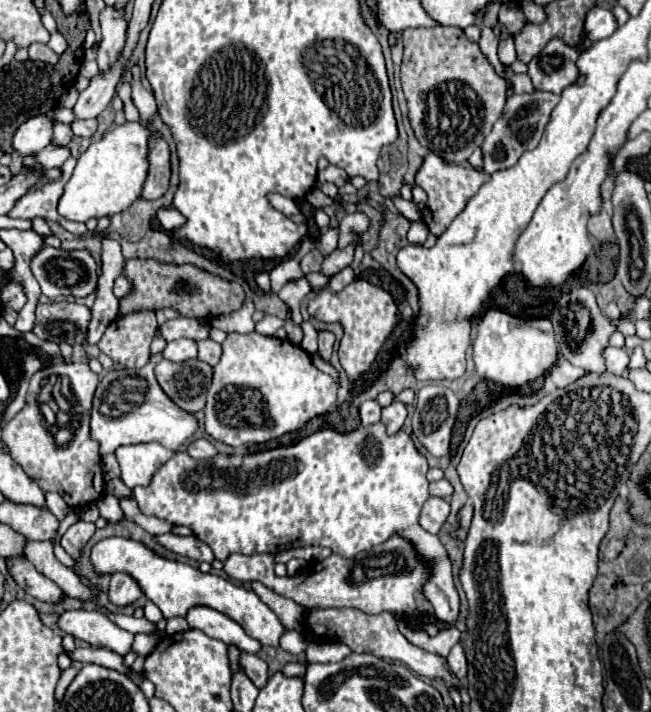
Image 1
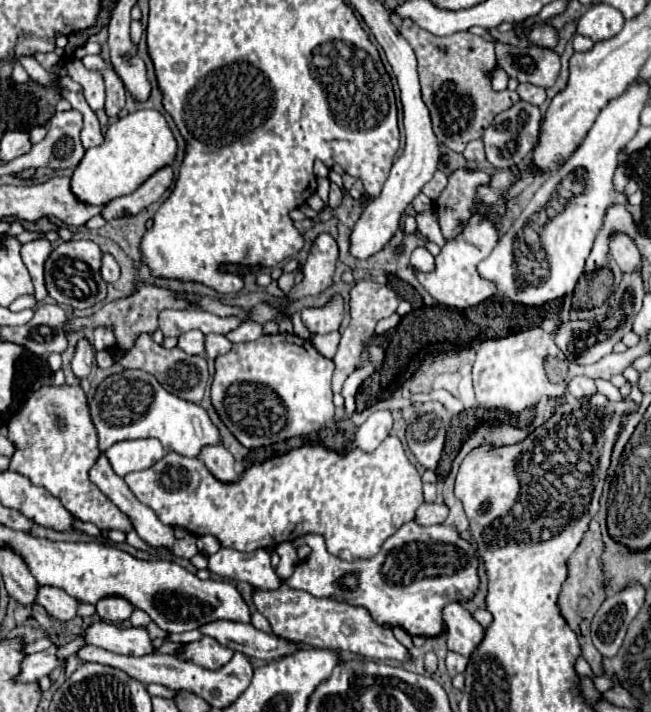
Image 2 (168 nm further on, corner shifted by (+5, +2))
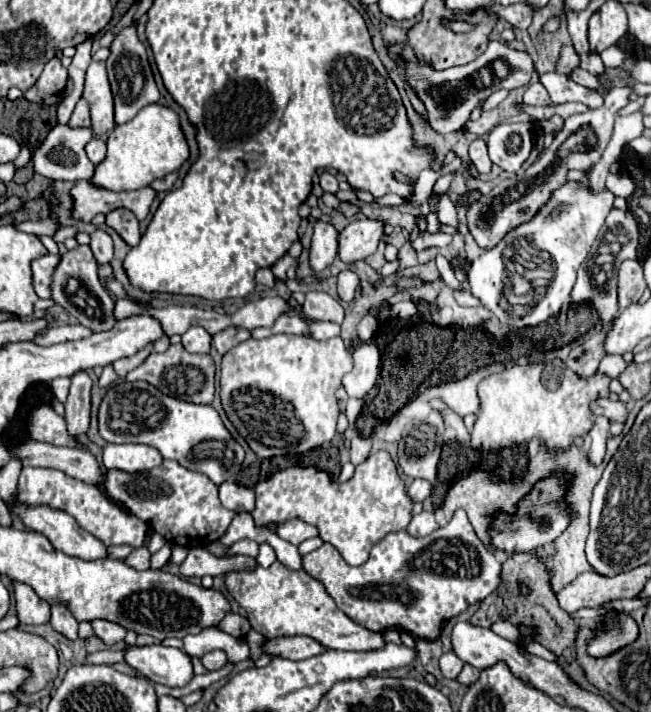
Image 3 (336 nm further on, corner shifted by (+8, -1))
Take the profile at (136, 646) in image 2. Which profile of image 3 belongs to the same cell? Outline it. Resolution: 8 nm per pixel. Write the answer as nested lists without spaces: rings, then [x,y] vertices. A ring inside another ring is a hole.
[[[126,645],[122,651],[124,661],[130,667],[156,683],[168,687],[184,687],[194,675],[190,657],[180,649],[164,645]]]

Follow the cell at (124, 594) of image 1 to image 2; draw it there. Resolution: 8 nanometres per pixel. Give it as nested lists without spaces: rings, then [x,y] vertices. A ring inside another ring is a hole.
[[[109,596],[109,598],[103,598],[97,602],[97,614],[105,622],[121,624],[131,618],[131,612],[133,612],[133,606],[127,600],[117,598],[117,596]]]

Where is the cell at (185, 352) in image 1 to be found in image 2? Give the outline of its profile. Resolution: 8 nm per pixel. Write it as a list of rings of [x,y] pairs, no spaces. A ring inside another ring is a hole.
[[[189,330],[179,336],[177,346],[187,354],[205,354],[205,334],[201,330]]]

